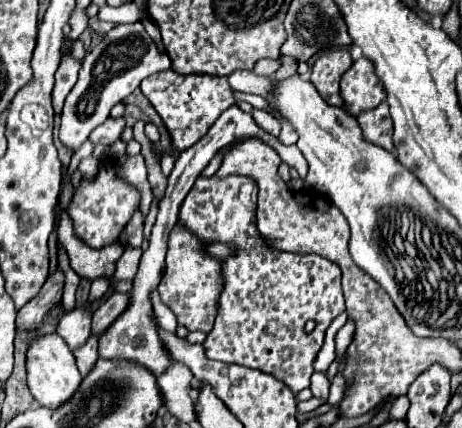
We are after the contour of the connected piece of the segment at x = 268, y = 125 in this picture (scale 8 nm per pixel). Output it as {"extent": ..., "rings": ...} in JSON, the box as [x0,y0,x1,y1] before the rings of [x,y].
{"extent":[252,109,280,137],"rings":[[[254,109],[254,111],[252,111],[252,117],[254,117],[254,121],[256,121],[266,133],[278,137],[278,133],[280,133],[280,121],[278,121],[274,115],[270,115],[268,111]]]}

